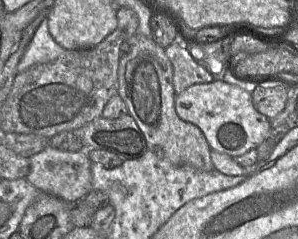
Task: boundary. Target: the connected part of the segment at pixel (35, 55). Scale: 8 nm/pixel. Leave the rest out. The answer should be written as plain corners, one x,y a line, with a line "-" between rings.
45,17
18,62
17,73
27,70
34,64
47,63
57,59
65,49
60,46
49,32
48,19

